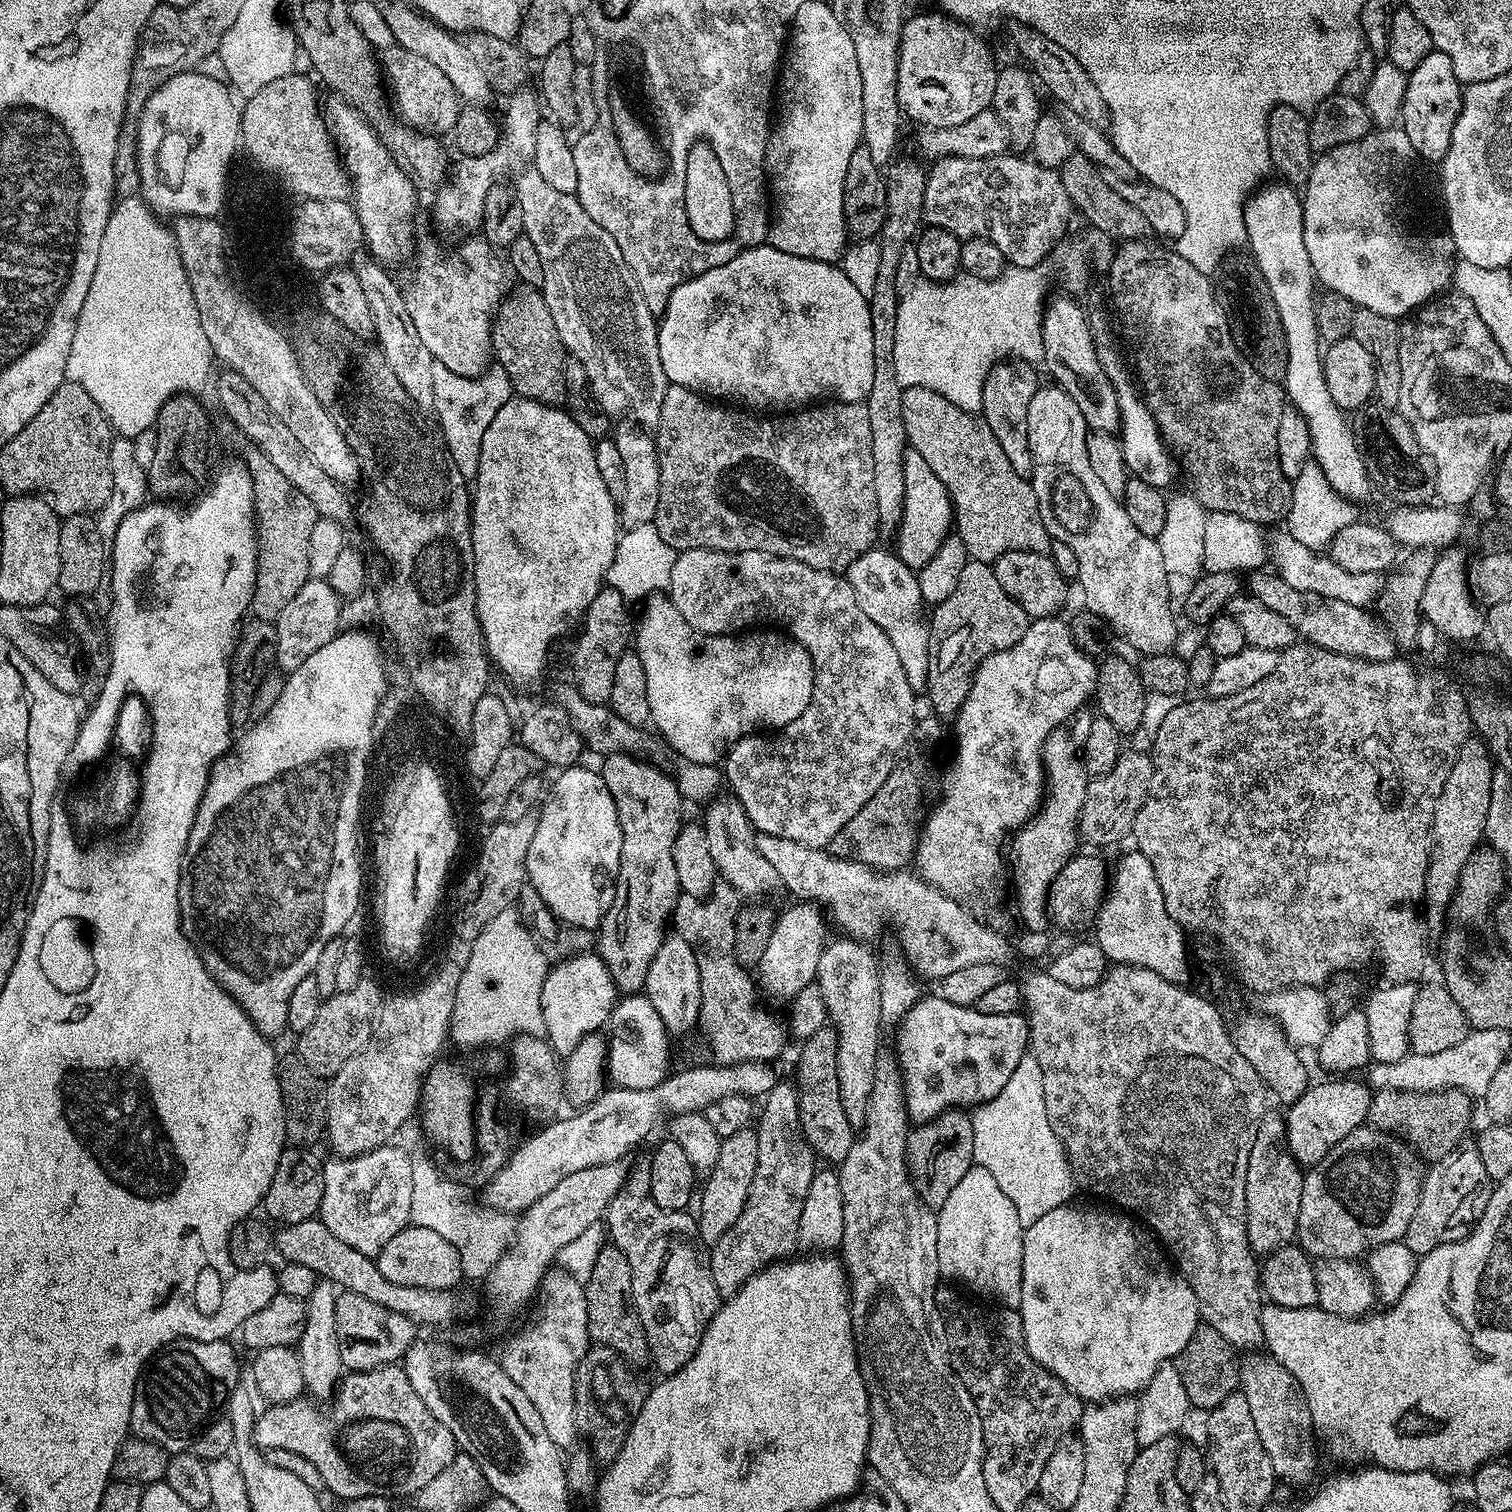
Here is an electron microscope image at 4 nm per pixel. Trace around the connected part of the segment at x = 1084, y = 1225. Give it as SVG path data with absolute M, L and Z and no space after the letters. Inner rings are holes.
M1076 1202L1063 1204L1042 1214L1038 1222L1027 1225L1022 1242L1022 1298L1018 1311L1024 1327L1024 1344L1028 1347L1028 1354L1035 1364L1041 1364L1050 1374L1057 1376L1075 1396L1079 1396L1085 1402L1103 1402L1143 1392L1150 1378L1154 1378L1158 1366L1165 1362L1175 1361L1182 1346L1190 1342L1194 1330L1202 1323L1200 1304L1196 1301L1194 1290L1190 1290L1186 1278L1181 1276L1170 1263L1157 1237L1131 1215L1120 1210L1111 1211L1107 1212L1104 1208L1079 1208Z

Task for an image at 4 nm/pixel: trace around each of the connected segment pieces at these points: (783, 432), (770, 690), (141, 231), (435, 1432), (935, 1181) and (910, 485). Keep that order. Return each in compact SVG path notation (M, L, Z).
M669 384L666 394L662 398L662 410L660 411L660 421L654 426L654 439L656 442L656 453L658 454L658 510L656 511L655 526L662 536L666 545L676 549L677 553L686 550L694 550L695 548L709 548L715 552L764 552L768 556L784 556L787 560L797 560L806 566L814 566L814 570L822 570L823 572L843 573L863 552L867 552L869 548L877 543L878 529L880 526L880 516L876 513L876 491L874 490L874 454L872 453L872 434L870 432L870 414L867 407L863 403L846 404L843 402L820 402L815 406L805 407L803 410L797 411L795 414L785 415L783 418L764 418L768 420L755 420L755 415L749 414L747 411L739 410L735 412L735 407L725 406L720 402L713 402L711 399L705 398L699 392L692 392L686 386L678 386L677 384Z
M651 595L643 601L642 607L644 607L644 613L641 614L640 620L638 616L638 623L634 628L634 651L638 654L638 658L642 658L642 666L646 670L646 698L650 698L650 720L653 725L656 723L655 731L667 742L669 749L679 759L699 764L716 764L723 761L724 757L728 755L728 749L739 742L743 736L755 733L757 730L784 728L790 722L794 722L794 718L798 718L798 714L802 714L802 710L806 710L806 706L810 706L810 698L814 694L814 674L816 673L812 659L797 640L793 640L783 631L752 630L741 636L736 634L707 636L705 632L694 631L690 622L686 622L686 618L682 618L682 614L678 614L678 606L674 606L671 595Z
M139 195L125 196L115 201L110 222L106 224L106 234L102 236L100 249L98 250L98 266L94 266L94 282L90 282L90 290L86 294L86 302L82 302L82 314L78 314L78 322L74 330L74 342L70 342L70 354L66 358L66 377L72 380L94 402L98 402L98 410L106 414L106 418L112 423L113 433L124 438L135 438L155 425L162 406L171 396L181 394L200 394L204 387L209 387L210 377L213 375L212 364L214 357L210 342L206 342L206 330L202 330L202 322L198 318L198 310L194 302L194 294L190 290L190 282L186 278L186 270L182 266L182 258L178 254L176 237L162 225L161 217L157 216Z
M399 1363L369 1372L349 1371L332 1402L329 1408L319 1408L315 1399L301 1398L265 1407L253 1428L255 1445L261 1450L281 1448L302 1454L318 1466L324 1488L341 1501L363 1496L411 1497L458 1455L454 1434L426 1410L426 1402L414 1394Z
M949 1108L941 1116L913 1127L906 1138L906 1158L908 1175L912 1177L912 1185L922 1202L933 1210L940 1209L946 1198L950 1198L950 1190L954 1190L954 1186L958 1186L958 1182L962 1182L962 1178L966 1178L968 1171L974 1167L974 1126L971 1115L959 1108Z
M909 447L904 454L904 509L900 526L894 533L896 557L913 570L919 570L938 554L938 546L950 535L954 528L952 499L938 479L938 474L930 470L926 458L918 454L918 450Z

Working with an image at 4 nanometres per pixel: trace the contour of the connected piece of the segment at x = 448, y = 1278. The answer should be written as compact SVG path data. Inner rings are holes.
M409 1226L402 1229L380 1253L374 1257L378 1270L382 1270L382 1278L390 1278L390 1282L398 1282L398 1286L422 1286L428 1290L452 1290L459 1280L465 1279L462 1262L458 1258L458 1250L437 1234L434 1230Z

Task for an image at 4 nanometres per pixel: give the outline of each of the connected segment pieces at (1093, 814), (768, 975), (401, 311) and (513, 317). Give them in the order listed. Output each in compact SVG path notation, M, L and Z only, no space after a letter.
M1121 751L1114 770L1105 776L1089 779L1086 802L1082 802L1078 836L1088 844L1116 844L1128 840L1132 835L1134 818L1148 797L1148 787L1152 781L1152 758L1147 751Z
M796 902L796 905L780 912L772 928L769 945L756 967L759 989L785 1002L807 991L815 983L818 958L828 940L826 926L821 907L812 902Z
M371 259L359 260L355 261L354 271L358 282L362 284L362 294L366 294L366 302L370 302L372 332L374 336L377 336L375 339L378 341L379 350L394 370L398 382L402 382L402 390L406 390L413 405L420 410L423 408L432 410L435 406L434 378L437 373L434 371L434 361L430 350L426 350L422 338L418 338L418 330L414 330L414 322L408 313L405 293L386 273L389 271L377 266Z
M539 287L514 288L501 300L492 322L492 356L498 368L508 376L515 395L539 404L563 405L568 394L564 377L566 353L554 327L554 318L550 318L550 306L546 306Z

